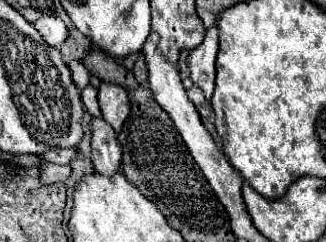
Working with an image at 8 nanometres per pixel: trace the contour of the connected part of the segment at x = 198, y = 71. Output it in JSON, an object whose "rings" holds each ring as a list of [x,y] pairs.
{"rings":[[[209,27],[201,45],[189,51],[187,67],[191,73],[191,81],[205,93],[205,99],[211,101],[215,89],[215,57],[217,57],[217,27]]]}

